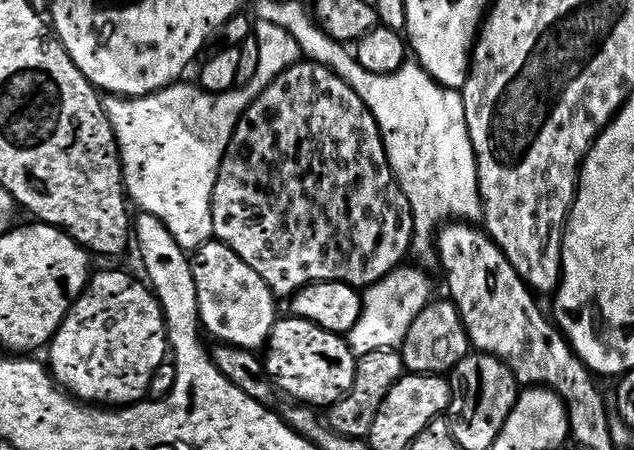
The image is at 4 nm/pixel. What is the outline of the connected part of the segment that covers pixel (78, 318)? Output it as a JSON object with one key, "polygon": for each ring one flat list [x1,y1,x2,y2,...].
{"polygon":[[125,272,96,273,47,345,53,379,82,402,128,406,144,401,155,370,166,363,169,333,161,304,150,285,138,280]]}

